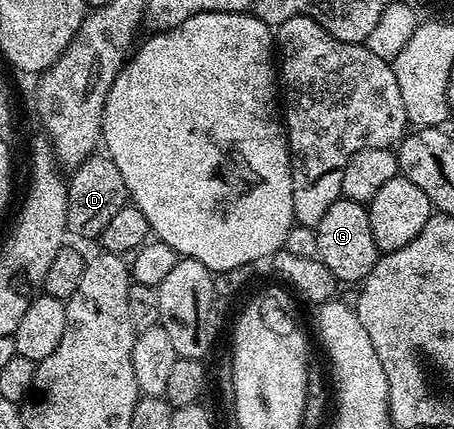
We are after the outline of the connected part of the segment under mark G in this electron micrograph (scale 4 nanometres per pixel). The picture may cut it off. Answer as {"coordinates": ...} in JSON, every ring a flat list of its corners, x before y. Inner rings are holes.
{"coordinates":[[344,198,336,200,323,214,323,218,316,226,317,237,319,238,319,250,316,257,335,274,335,278,342,285,357,286,361,281,371,274,373,267,377,265,379,253,375,246,375,238,371,234,371,218,366,205,346,200]]}

